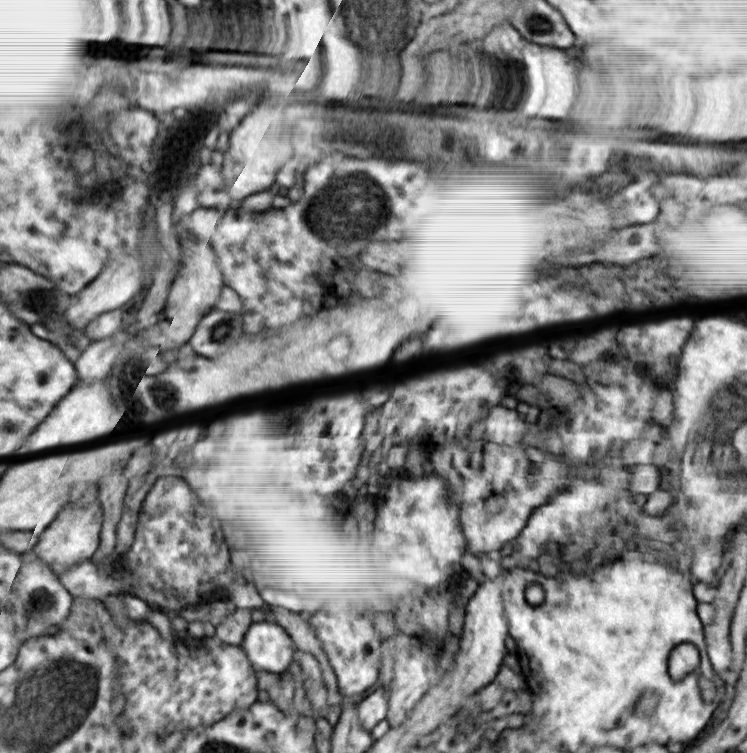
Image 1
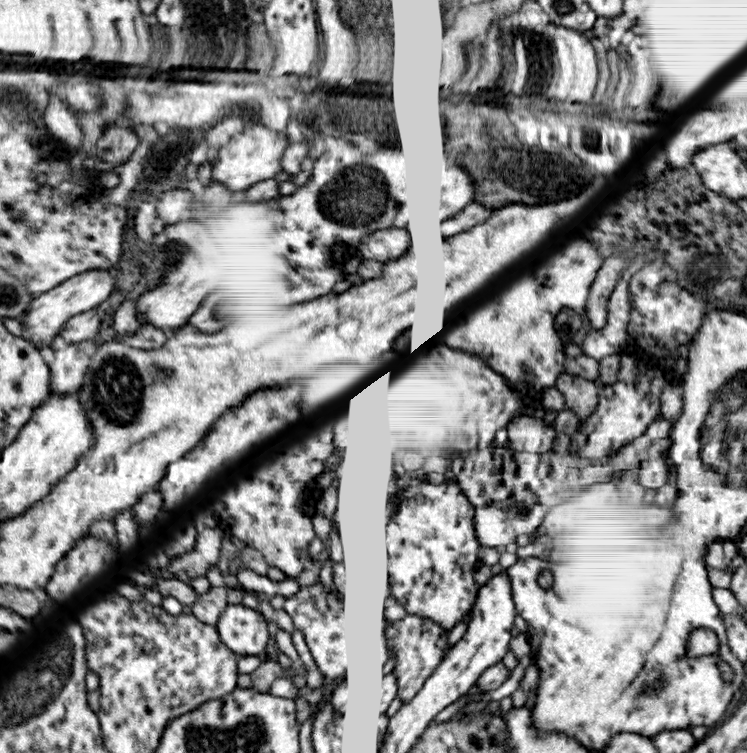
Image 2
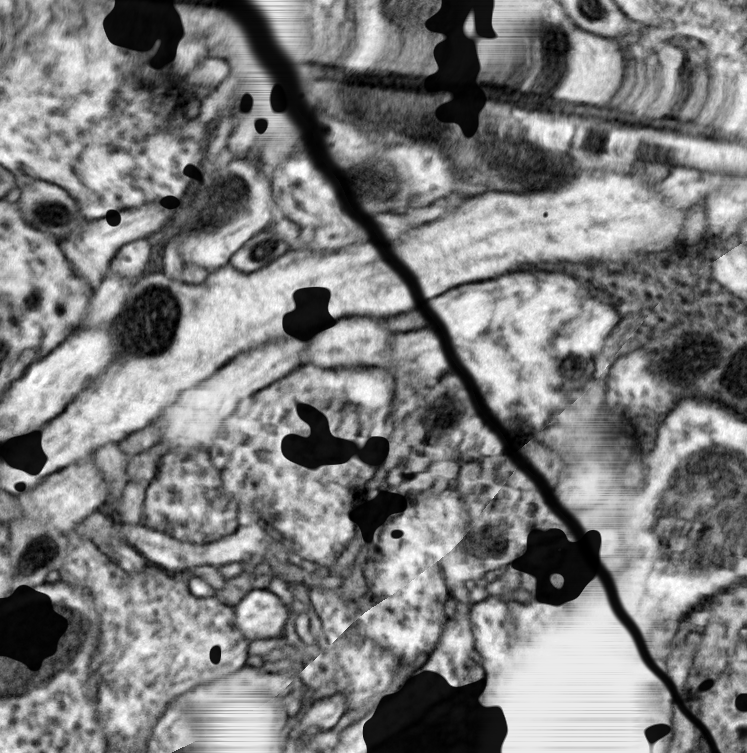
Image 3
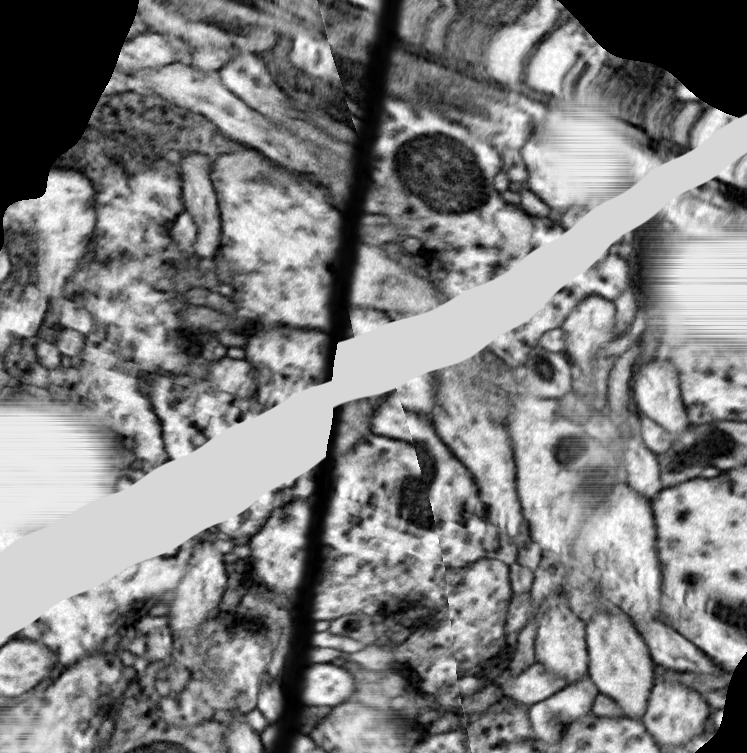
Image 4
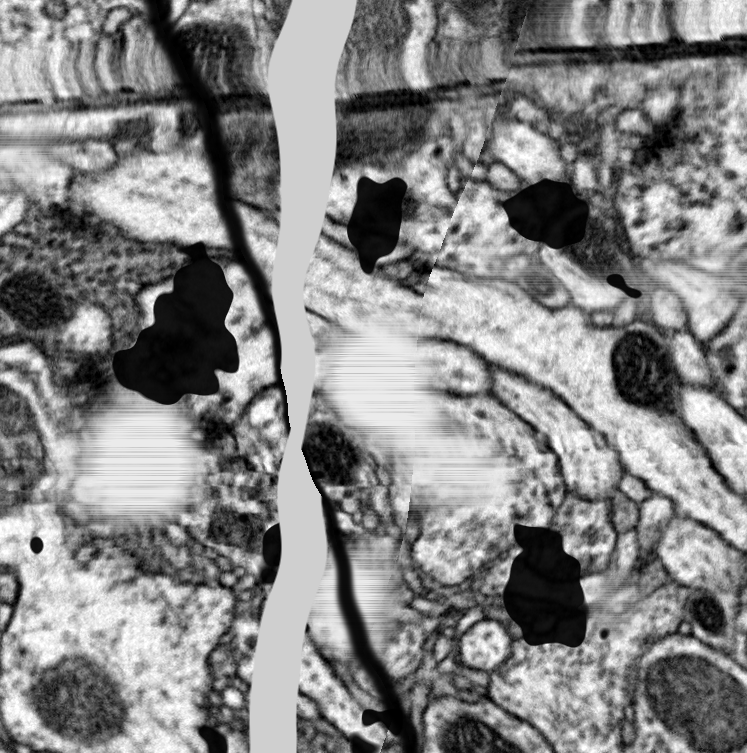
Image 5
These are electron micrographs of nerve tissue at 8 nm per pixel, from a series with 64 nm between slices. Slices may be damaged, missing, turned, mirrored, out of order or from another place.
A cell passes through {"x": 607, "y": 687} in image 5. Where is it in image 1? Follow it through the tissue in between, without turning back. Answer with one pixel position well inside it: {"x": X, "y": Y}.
{"x": 162, "y": 704}

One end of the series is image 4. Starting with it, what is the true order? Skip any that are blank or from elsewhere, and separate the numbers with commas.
4, 1, 2, 3, 5

